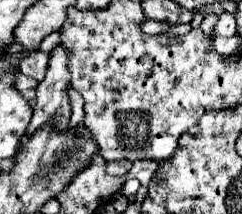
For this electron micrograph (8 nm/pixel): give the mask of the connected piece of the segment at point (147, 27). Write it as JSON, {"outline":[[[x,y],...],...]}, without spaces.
{"outline":[[[147,19],[142,23],[141,30],[146,34],[154,35],[163,33],[173,26],[174,25],[169,24],[166,21],[155,21]]]}

